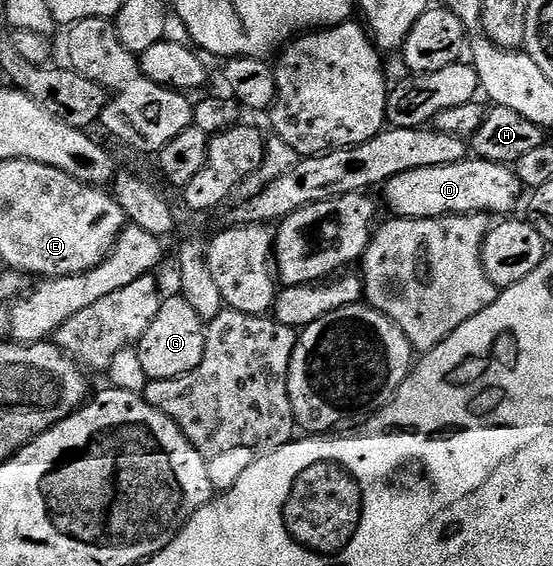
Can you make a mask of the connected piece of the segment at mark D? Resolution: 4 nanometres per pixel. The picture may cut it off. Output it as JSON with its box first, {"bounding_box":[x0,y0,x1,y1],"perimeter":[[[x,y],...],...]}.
{"bounding_box":[384,157,523,219],"perimeter":[[[476,157],[464,159],[455,165],[431,165],[427,169],[399,173],[385,182],[384,191],[392,214],[402,219],[442,219],[444,215],[482,213],[505,217],[516,212],[513,210],[523,194],[521,182],[512,166]]]}

